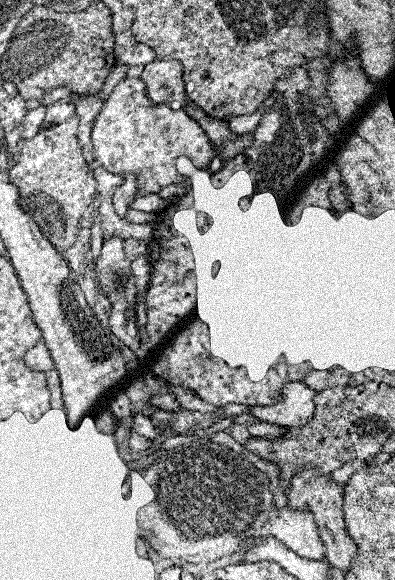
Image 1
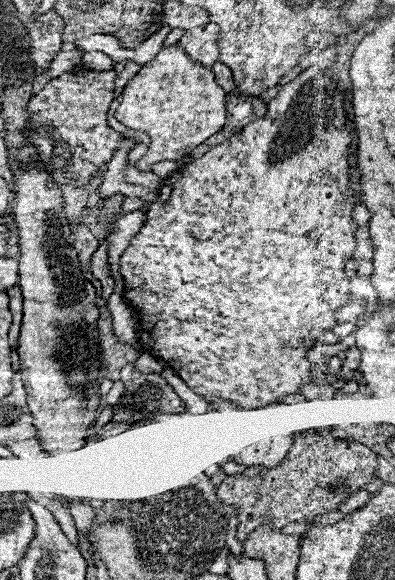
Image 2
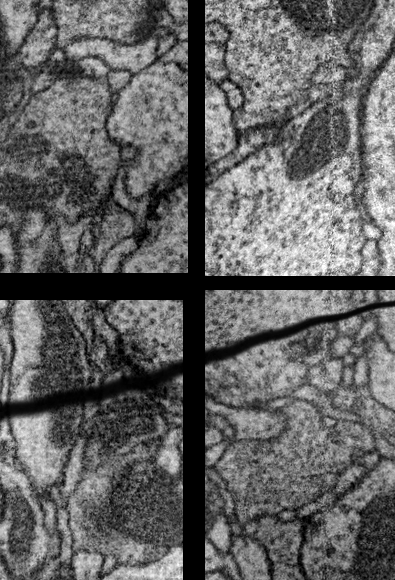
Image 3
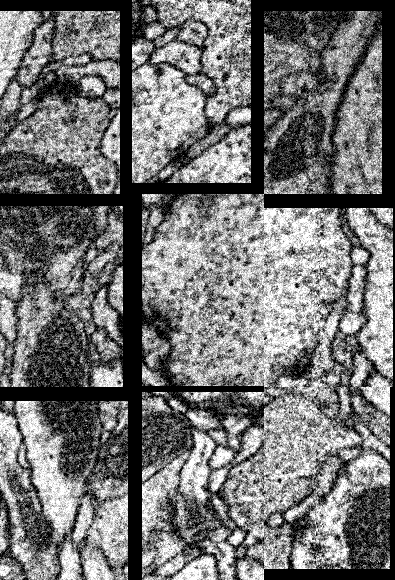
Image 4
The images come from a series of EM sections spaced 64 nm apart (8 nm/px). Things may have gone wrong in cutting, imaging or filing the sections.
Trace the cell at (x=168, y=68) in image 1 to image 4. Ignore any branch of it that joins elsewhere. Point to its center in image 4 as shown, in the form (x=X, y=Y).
(x=188, y=58)

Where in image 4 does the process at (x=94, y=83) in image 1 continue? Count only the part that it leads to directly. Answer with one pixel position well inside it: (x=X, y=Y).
(x=88, y=19)

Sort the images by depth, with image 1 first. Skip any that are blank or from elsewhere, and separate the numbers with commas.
1, 2, 3, 4

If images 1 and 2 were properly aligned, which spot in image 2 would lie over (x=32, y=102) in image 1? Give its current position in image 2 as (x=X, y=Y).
(x=74, y=45)

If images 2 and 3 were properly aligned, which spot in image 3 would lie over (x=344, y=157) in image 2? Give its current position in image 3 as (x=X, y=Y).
(x=357, y=179)

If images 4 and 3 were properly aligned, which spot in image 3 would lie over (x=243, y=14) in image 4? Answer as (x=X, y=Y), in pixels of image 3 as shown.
(x=265, y=19)

